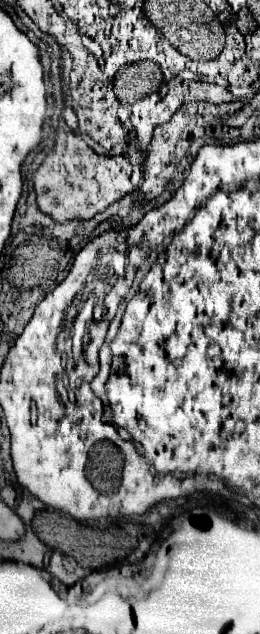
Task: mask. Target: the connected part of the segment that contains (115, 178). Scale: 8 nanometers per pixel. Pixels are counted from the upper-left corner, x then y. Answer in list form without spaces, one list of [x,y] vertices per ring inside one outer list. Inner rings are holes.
[[[60,122],[56,130],[54,146],[50,148],[44,162],[32,176],[34,192],[36,192],[36,206],[60,224],[68,220],[76,220],[76,218],[78,220],[94,218],[106,206],[110,206],[112,202],[120,200],[122,196],[134,190],[130,182],[130,174],[134,166],[126,158],[130,156],[128,144],[120,142],[116,154],[120,156],[98,154],[78,134],[74,134],[64,122]]]

